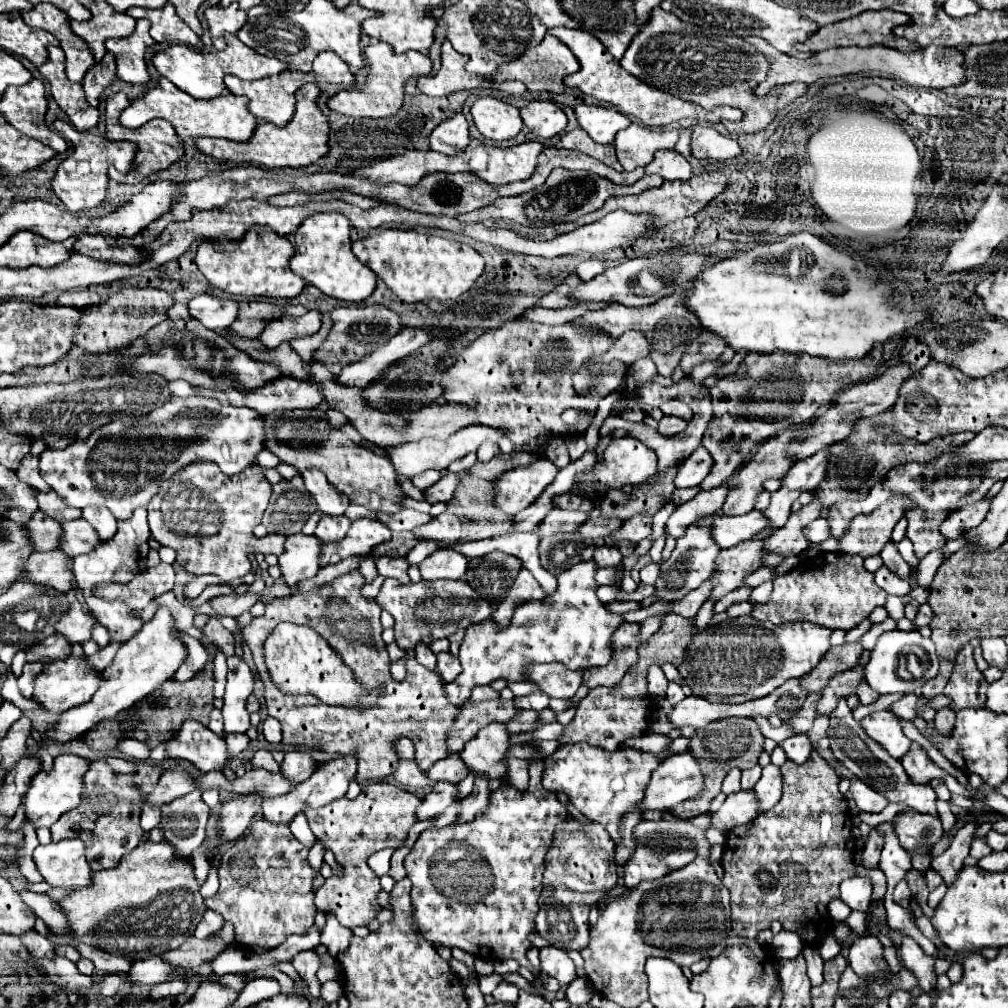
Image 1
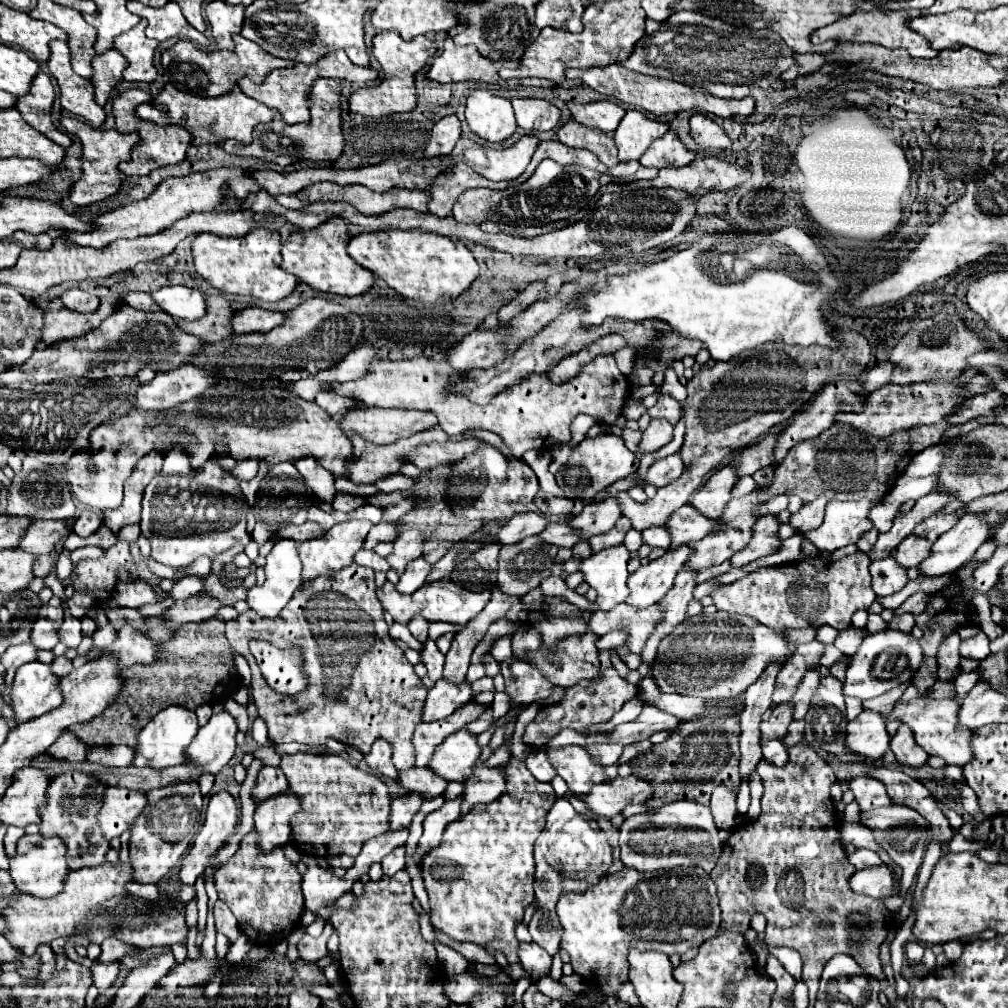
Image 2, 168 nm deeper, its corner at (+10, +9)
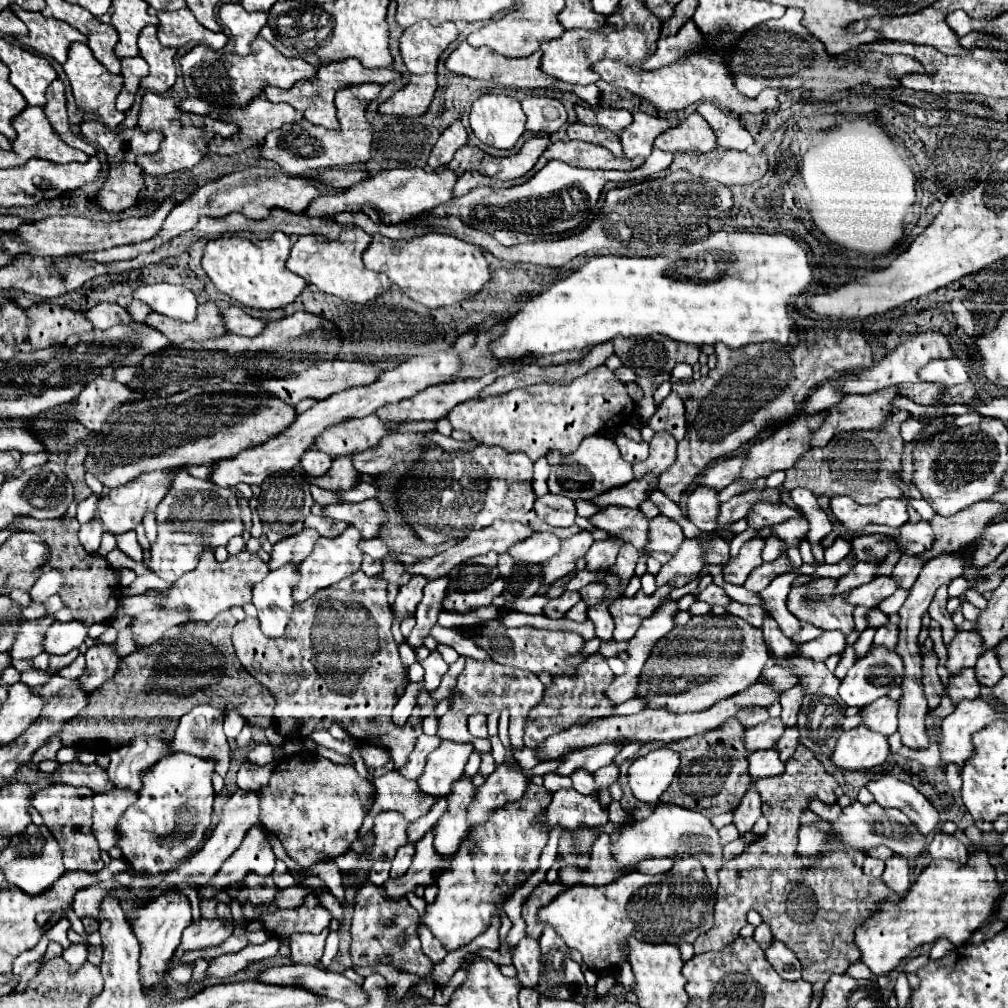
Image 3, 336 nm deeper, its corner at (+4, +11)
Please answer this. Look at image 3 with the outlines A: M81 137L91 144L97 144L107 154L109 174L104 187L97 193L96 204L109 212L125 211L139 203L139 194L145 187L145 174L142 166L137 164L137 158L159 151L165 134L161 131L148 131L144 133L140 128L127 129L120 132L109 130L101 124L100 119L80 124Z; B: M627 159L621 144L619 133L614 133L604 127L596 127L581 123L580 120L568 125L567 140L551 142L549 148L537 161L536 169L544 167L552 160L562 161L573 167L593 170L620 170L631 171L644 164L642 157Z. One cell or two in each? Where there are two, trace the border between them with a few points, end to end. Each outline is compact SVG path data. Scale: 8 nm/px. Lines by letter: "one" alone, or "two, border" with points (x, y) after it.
A: one
B: two, border (567, 140), (577, 139), (592, 142), (607, 148), (616, 156), (625, 156)

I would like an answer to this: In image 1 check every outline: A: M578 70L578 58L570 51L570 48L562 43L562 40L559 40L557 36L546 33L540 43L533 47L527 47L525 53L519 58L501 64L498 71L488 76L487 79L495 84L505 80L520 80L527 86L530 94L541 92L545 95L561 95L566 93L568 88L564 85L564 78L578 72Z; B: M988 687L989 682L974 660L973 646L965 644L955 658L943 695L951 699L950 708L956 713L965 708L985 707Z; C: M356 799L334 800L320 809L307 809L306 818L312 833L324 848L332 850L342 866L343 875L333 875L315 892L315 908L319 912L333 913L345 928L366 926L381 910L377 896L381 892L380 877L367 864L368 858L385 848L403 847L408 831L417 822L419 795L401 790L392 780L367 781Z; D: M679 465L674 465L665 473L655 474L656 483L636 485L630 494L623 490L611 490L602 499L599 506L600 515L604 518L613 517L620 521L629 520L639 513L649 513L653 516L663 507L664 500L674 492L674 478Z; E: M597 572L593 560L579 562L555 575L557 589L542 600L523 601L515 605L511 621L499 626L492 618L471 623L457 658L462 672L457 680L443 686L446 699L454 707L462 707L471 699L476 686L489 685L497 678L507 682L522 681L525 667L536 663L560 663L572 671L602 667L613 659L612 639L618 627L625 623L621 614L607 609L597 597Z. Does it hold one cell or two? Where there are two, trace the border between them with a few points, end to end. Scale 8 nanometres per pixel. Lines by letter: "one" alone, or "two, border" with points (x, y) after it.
A: one
B: one
C: one
D: one
E: one

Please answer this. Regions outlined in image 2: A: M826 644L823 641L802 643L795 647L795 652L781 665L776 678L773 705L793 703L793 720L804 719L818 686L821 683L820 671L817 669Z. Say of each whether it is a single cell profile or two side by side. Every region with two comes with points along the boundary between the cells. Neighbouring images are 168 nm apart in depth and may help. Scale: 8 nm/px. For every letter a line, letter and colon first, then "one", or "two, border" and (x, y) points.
A: two, border (816, 668), (810, 669), (801, 679), (791, 697), (791, 701)

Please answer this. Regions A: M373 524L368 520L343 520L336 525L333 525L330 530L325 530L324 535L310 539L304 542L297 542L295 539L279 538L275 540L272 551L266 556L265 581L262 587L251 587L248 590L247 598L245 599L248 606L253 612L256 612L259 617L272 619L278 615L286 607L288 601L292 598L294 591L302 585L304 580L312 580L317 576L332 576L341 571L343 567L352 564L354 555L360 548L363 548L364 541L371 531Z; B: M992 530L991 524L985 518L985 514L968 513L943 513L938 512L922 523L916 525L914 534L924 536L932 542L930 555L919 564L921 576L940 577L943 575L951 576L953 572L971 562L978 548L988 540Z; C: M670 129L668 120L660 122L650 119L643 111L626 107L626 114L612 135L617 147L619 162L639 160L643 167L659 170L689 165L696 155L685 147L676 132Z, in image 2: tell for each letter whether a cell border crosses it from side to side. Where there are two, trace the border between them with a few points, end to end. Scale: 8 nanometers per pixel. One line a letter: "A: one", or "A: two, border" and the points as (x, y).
A: two, border (298, 543), (297, 551), (302, 566), (303, 580)
B: two, border (958, 514), (956, 522), (932, 543)
C: two, border (669, 130), (656, 138), (639, 159)

